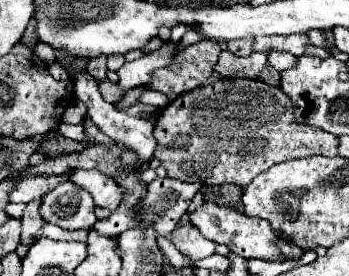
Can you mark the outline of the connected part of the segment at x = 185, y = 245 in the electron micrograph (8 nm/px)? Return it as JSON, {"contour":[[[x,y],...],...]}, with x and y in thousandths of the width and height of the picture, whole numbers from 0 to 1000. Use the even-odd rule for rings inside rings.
{"contour":[[[527,772],[527,786],[516,793],[504,837],[493,844],[493,880],[504,888],[504,902],[527,924],[539,924],[544,938],[585,938],[602,931],[619,902],[619,880],[607,880],[602,866],[585,866],[573,851],[567,830],[556,830],[556,815],[544,815],[539,772]]]}

